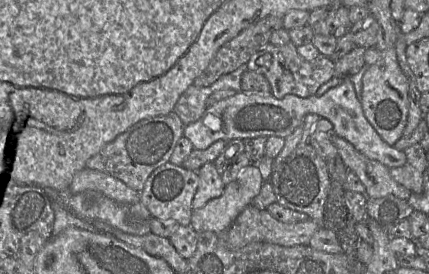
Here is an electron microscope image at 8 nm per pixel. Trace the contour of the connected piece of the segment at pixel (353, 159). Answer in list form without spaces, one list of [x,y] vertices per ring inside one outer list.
[[[331,134],[331,141],[347,169],[353,171],[365,186],[368,199],[393,195],[407,201],[412,195],[412,192],[391,177],[390,168],[366,157],[351,143],[335,134]]]

